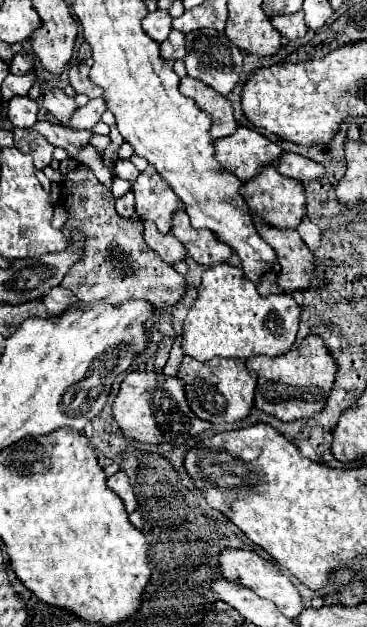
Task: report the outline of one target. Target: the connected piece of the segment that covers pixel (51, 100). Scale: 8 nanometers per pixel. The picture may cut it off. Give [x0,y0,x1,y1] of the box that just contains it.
[42,89,78,127]

